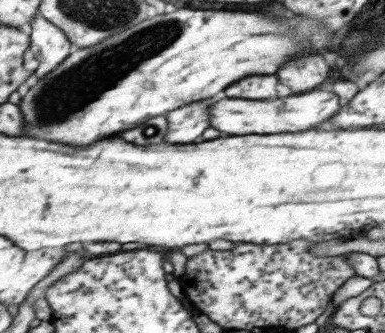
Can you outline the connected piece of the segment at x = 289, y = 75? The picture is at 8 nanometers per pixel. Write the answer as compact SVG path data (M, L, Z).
M308 54L284 64L284 68L280 68L276 74L282 84L288 84L288 88L292 88L292 92L308 92L322 84L328 72L330 68L320 54Z

